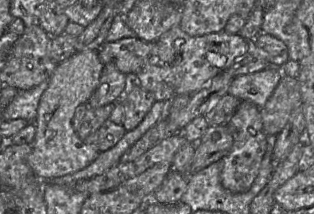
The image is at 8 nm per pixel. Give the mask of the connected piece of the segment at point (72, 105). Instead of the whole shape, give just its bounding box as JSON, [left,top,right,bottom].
[27,50,104,180]

